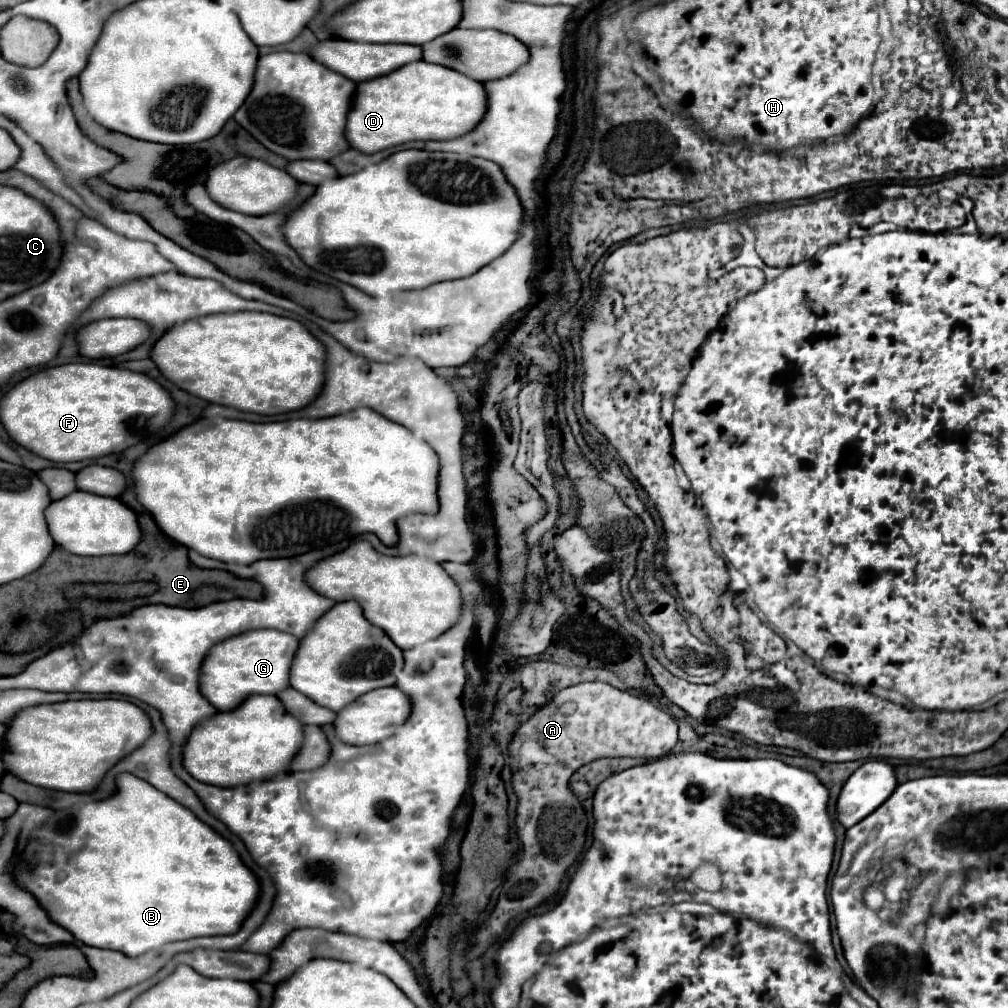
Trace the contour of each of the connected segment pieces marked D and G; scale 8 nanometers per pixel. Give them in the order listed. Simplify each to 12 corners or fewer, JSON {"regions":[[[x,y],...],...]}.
{"regions":[[[426,61],[356,83],[348,143],[454,139],[484,87]],[[246,631],[208,651],[200,693],[218,711],[288,687],[298,639]]]}

